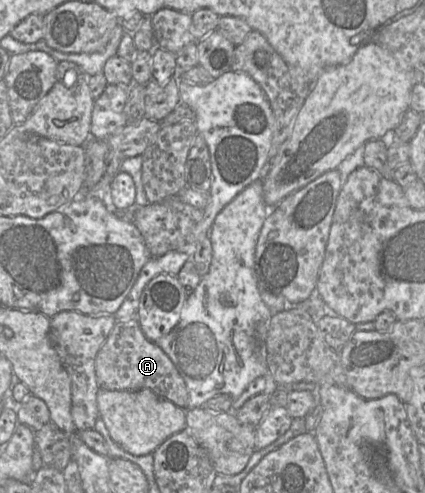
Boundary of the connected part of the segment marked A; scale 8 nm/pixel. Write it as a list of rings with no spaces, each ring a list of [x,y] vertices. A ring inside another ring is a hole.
[[[137,319],[116,321],[106,341],[97,353],[95,373],[100,389],[150,389],[179,408],[188,409],[188,391],[183,378],[163,350],[146,338]]]

